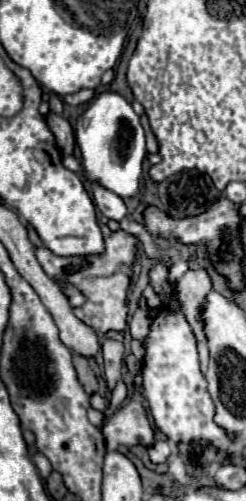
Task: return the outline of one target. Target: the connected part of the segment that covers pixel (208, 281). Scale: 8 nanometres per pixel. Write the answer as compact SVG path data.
M198 268L198 270L188 270L176 286L176 296L180 296L182 310L194 328L194 334L200 336L204 334L202 330L202 302L206 300L206 294L212 290L212 278L208 276L208 270Z

